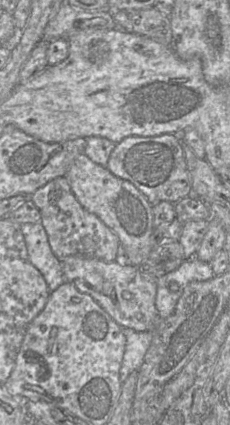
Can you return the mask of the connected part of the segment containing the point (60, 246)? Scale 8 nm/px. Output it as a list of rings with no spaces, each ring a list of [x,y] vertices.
[[[65,177],[55,178],[28,197],[39,210],[54,255],[63,261],[73,256],[115,261],[121,253],[117,235],[95,214],[85,210],[73,195]]]

